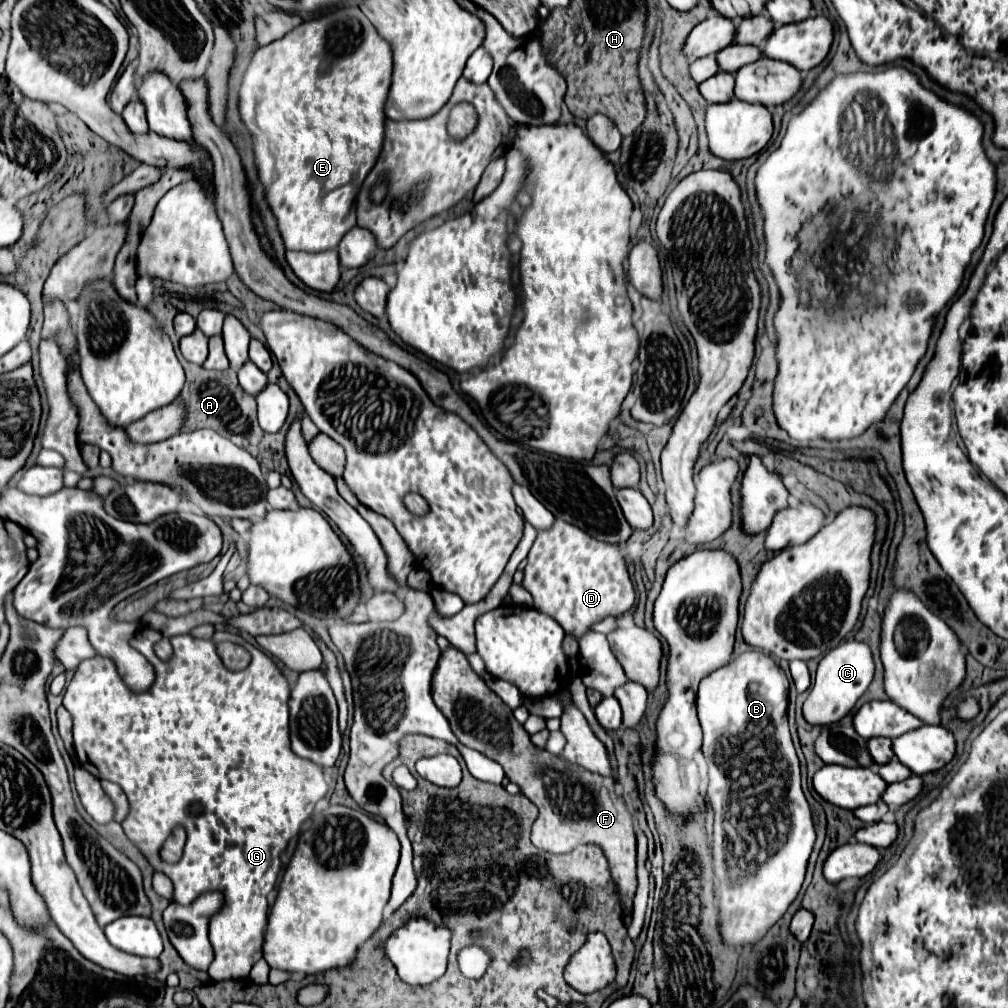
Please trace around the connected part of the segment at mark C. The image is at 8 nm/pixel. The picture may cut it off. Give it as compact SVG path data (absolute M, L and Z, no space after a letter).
M859 640L841 642L839 646L829 650L829 654L825 654L823 660L819 662L813 690L809 692L803 704L805 720L809 724L831 724L841 720L865 694L865 690L873 682L873 676L875 676L875 662L869 644Z

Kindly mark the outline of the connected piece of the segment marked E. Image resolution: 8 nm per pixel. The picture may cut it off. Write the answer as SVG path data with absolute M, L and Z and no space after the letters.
M347 6L341 10L329 12L325 16L313 18L309 22L303 22L297 28L293 28L291 32L287 32L283 38L255 50L255 54L251 56L251 62L249 62L247 70L243 72L243 78L241 78L237 108L239 108L241 122L245 124L245 128L251 134L253 156L255 156L255 164L259 170L259 180L265 188L267 204L269 204L269 208L277 220L277 228L279 228L279 234L283 238L285 250L303 250L303 252L333 250L333 248L337 248L343 234L355 226L353 208L355 208L355 198L359 194L359 186L363 184L365 176L373 168L373 164L381 152L381 144L383 144L383 122L385 122L383 104L385 104L387 88L391 82L389 78L391 78L391 50L387 48L387 42L383 42L383 38L377 36L375 28L371 28L371 22L363 16L363 12L359 12L357 6Z

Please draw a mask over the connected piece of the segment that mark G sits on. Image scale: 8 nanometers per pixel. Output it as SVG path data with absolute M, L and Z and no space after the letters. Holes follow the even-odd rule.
M143 626L131 638L131 646L155 668L155 682L149 690L133 692L121 680L111 660L93 656L77 666L65 690L63 706L73 716L73 746L79 764L95 778L115 782L123 788L131 812L121 826L153 868L171 878L173 902L187 906L205 890L221 890L225 894L221 914L209 922L209 940L215 958L207 972L213 980L239 980L247 978L253 964L261 958L267 928L267 894L275 888L281 854L289 840L301 832L301 824L313 814L315 804L327 794L327 782L321 766L299 758L289 748L287 700L291 688L269 656L245 642L239 634L215 632L211 640L199 640L191 634L173 636L173 656L161 660L153 650L159 640L161 634L157 630ZM225 640L247 648L251 664L245 670L229 672L223 666L217 644ZM191 804L201 804L201 810L197 814L191 812ZM177 824L183 824L187 830L183 856L177 864L159 864L159 850Z

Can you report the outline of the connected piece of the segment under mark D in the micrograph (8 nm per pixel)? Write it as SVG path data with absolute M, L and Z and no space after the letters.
M555 520L549 530L537 532L523 572L521 586L531 592L535 608L555 618L565 632L577 638L593 622L623 614L635 604L633 582L619 546L601 542L565 520Z

